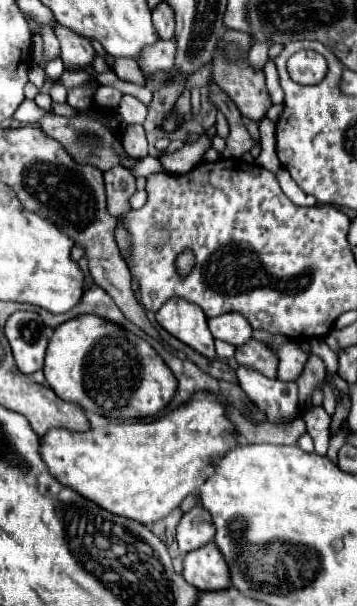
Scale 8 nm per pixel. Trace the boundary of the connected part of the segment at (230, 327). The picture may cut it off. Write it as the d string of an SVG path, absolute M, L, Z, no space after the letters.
M234 312L210 318L208 326L210 326L210 332L214 338L224 340L236 348L246 344L252 336L252 326L246 322L244 316L234 314Z

